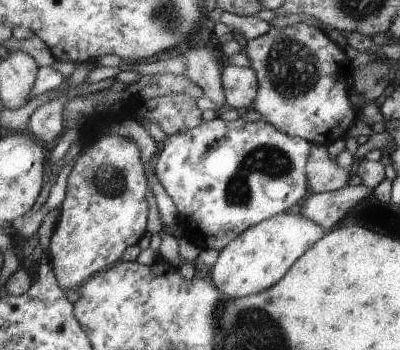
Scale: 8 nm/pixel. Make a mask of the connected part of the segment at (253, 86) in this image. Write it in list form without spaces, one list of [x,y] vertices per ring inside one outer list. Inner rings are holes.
[[[225,65],[222,81],[229,108],[247,109],[255,101],[260,86],[252,67]]]

